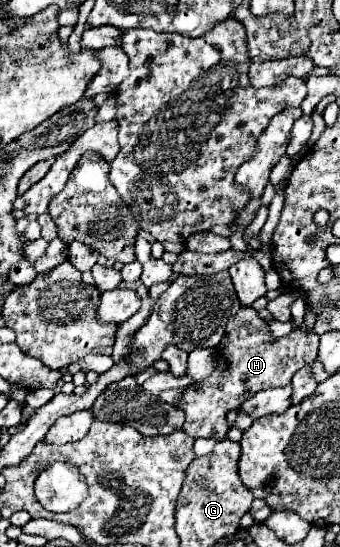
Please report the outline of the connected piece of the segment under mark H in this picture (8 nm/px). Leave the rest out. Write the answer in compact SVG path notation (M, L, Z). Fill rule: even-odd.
M240 308L240 312L228 322L226 332L230 336L230 344L222 354L226 358L226 368L216 368L198 386L184 390L182 402L178 404L178 408L186 412L184 432L192 438L214 438L214 440L226 438L228 410L238 410L242 400L260 390L288 386L292 376L300 368L316 360L318 336L314 332L304 332L296 328L288 336L272 340L268 330L264 328L262 318L252 308Z

